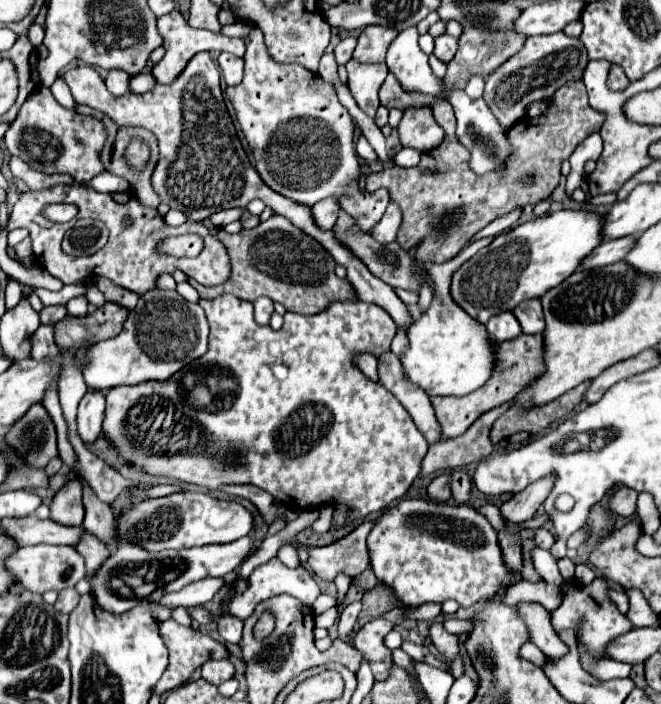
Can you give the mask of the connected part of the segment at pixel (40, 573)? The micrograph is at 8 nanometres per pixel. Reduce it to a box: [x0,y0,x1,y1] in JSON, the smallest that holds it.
[6,545,86,593]

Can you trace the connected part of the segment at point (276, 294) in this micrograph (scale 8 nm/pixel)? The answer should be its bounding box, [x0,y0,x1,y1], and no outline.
[188,215,356,315]

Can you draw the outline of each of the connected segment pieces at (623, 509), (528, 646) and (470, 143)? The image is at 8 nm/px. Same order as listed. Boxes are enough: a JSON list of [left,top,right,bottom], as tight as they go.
[[608,487,638,517],[518,643,546,667],[448,91,510,175]]

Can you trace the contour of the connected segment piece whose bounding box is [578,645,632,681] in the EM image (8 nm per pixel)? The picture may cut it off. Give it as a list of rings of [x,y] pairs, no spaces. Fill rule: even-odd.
[[[578,645],[580,649],[580,661],[584,665],[584,669],[594,675],[596,679],[600,681],[606,681],[606,679],[616,679],[616,677],[628,677],[630,671],[632,671],[632,665],[630,663],[622,663],[622,661],[614,661],[614,659],[602,659],[602,661],[596,661],[592,659],[584,649],[582,645]]]

